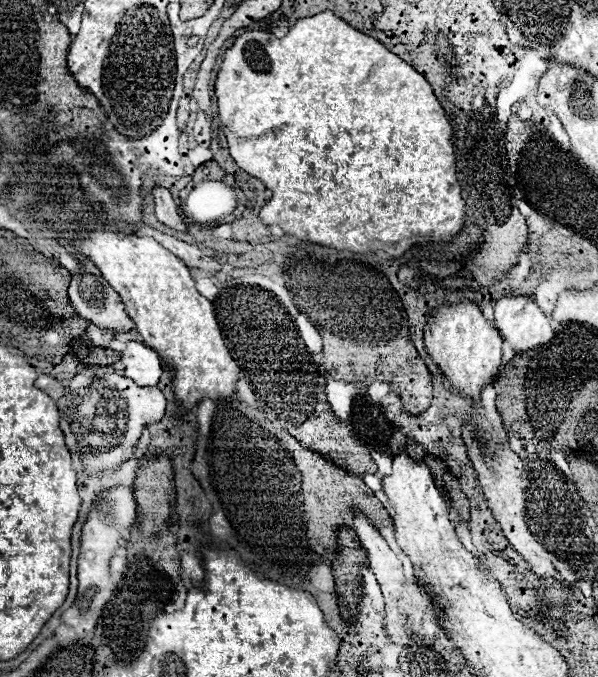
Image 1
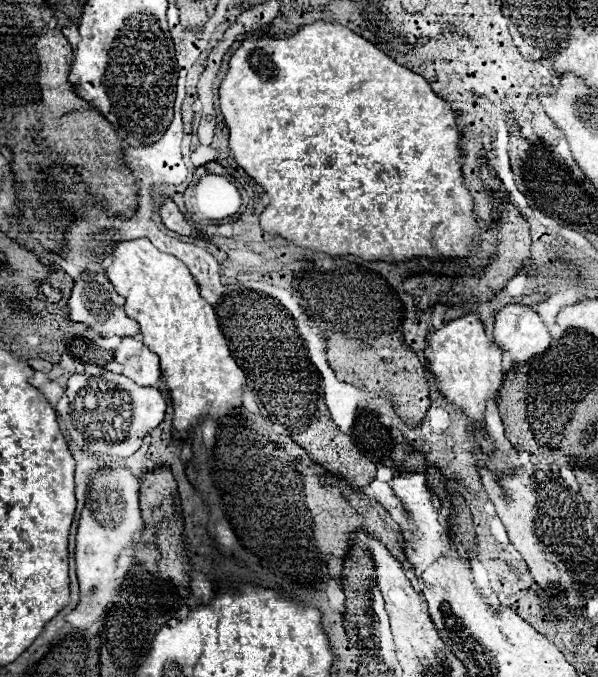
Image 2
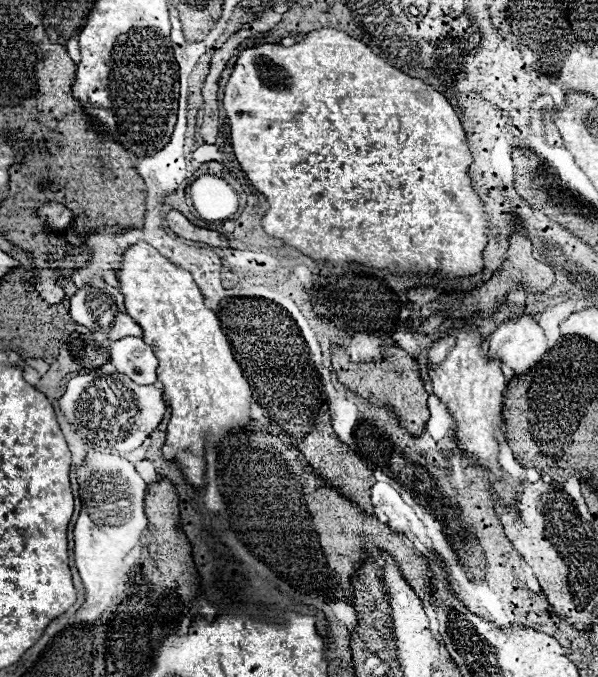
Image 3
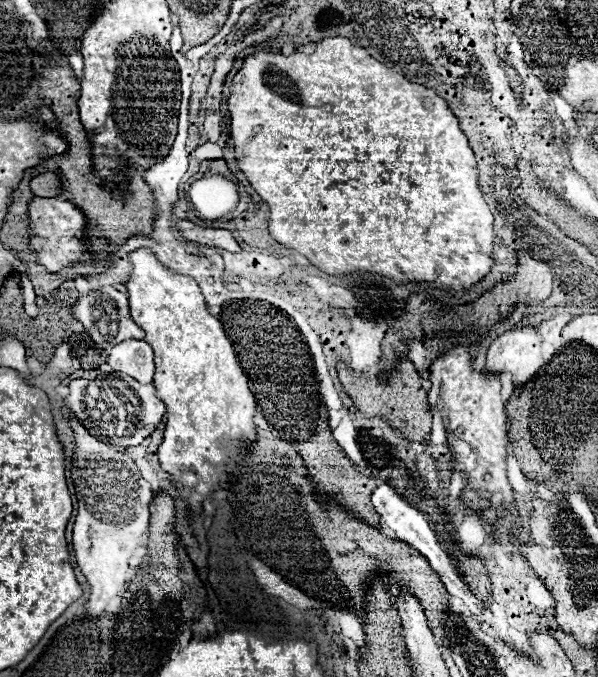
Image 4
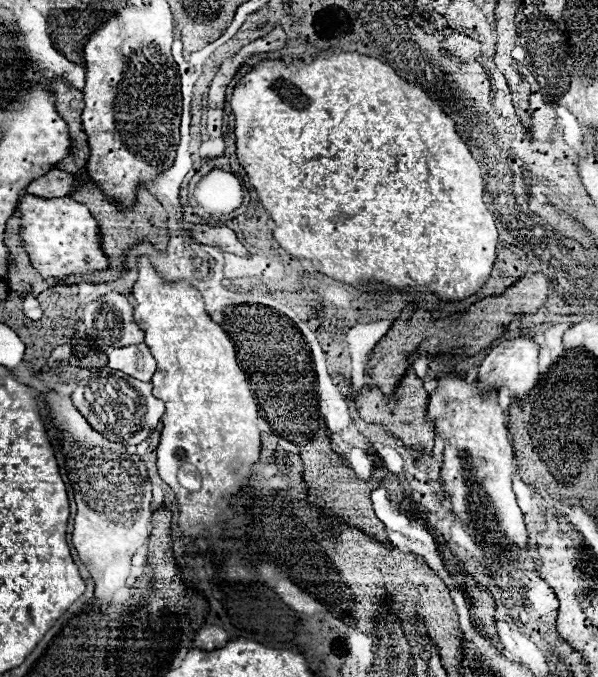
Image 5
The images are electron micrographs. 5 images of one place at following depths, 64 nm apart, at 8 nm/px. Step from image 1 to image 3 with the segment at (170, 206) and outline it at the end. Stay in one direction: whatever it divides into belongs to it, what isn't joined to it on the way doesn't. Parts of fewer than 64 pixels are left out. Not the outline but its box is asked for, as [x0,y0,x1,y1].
[166,210,228,246]

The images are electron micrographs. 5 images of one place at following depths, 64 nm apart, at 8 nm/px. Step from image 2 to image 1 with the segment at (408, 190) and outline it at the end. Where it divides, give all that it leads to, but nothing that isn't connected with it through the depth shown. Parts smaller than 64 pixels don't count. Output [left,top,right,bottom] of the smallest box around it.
[214,10,464,258]

